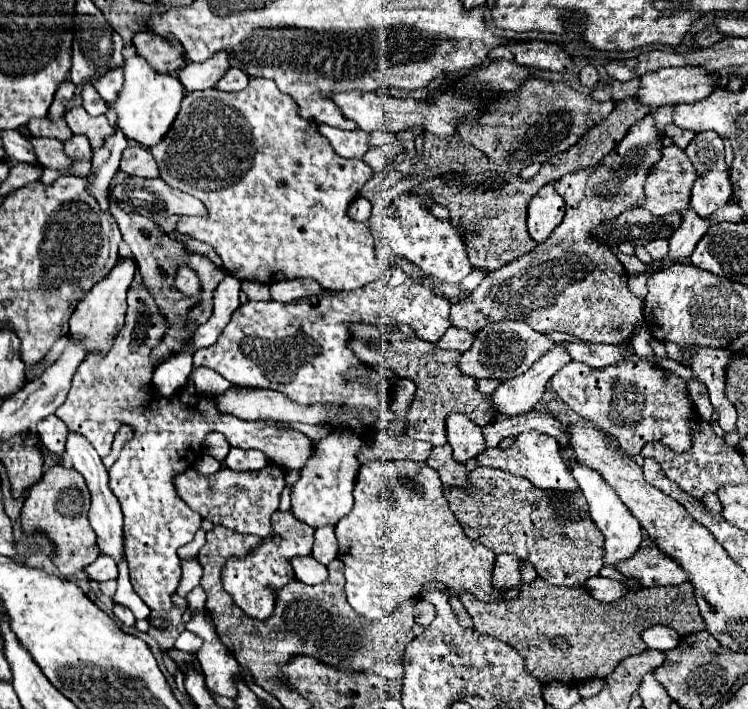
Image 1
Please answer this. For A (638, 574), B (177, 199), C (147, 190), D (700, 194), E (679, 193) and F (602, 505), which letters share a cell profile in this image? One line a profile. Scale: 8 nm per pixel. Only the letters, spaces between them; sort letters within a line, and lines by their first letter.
A
B C
D
E
F

